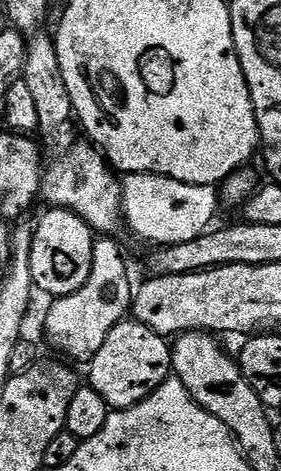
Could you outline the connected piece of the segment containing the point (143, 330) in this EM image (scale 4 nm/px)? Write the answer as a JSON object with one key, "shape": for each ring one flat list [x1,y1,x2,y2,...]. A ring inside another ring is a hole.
{"shape":[[123,321,110,329,102,349,87,368,90,386,106,401,109,408,124,411,142,402,154,389,158,389,170,376,172,370,172,348,163,335,135,321]]}

